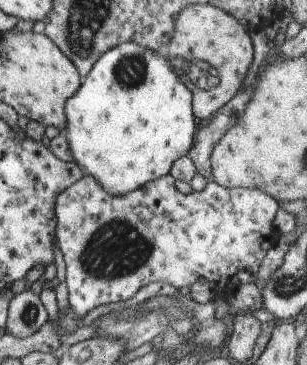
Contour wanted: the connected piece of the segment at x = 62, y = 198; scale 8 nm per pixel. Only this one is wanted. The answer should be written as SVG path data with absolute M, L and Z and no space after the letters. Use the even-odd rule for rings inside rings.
M83 172L78 180L75 180L70 186L67 186L58 193L54 205L55 236L65 264L63 281L66 283L68 304L79 318L82 318L93 307L114 304L114 302L120 302L120 300L130 298L142 286L146 286L150 282L166 282L174 286L174 288L180 289L188 288L198 278L204 278L207 285L213 286L214 284L218 284L218 290L220 292L224 292L224 288L226 288L232 294L240 284L256 282L256 272L266 251L277 248L277 239L280 238L281 234L276 232L273 218L279 209L277 200L261 190L244 187L225 189L213 180L208 181L201 191L192 191L190 194L183 195L174 187L174 179L169 174L131 190L125 195L111 195L99 186L95 178Z

